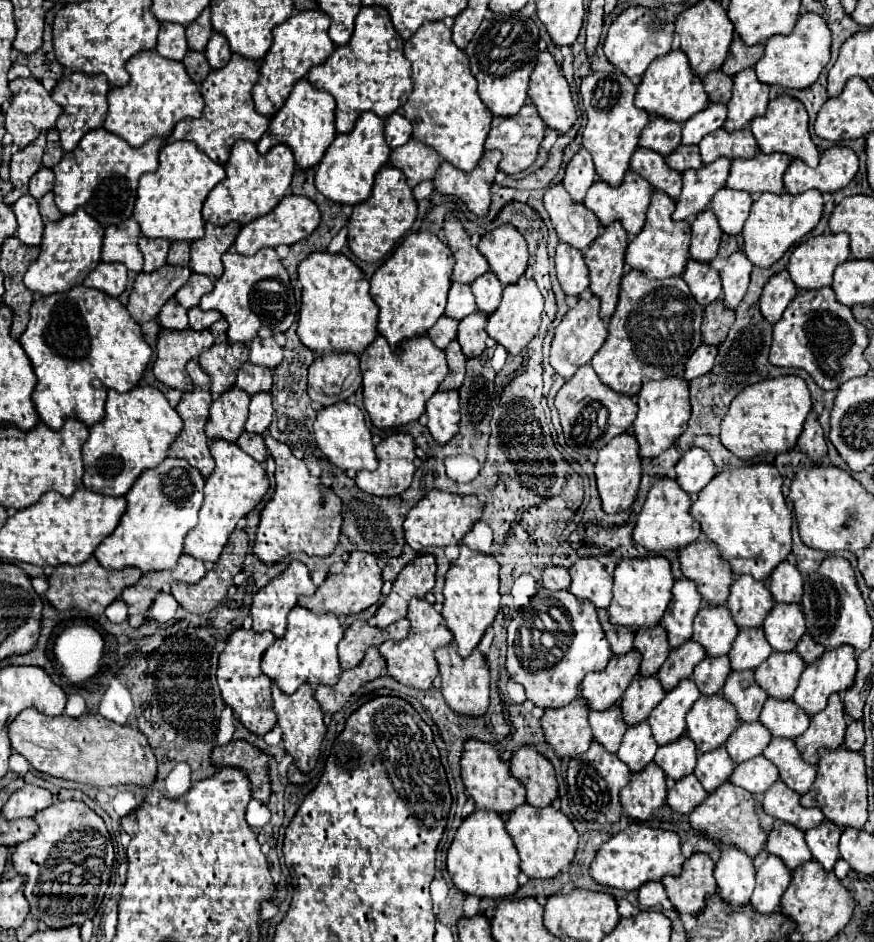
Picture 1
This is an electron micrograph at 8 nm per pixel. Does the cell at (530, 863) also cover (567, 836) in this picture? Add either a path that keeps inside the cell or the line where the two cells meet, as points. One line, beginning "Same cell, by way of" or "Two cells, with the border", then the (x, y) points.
Same cell, by way of (548, 846)

